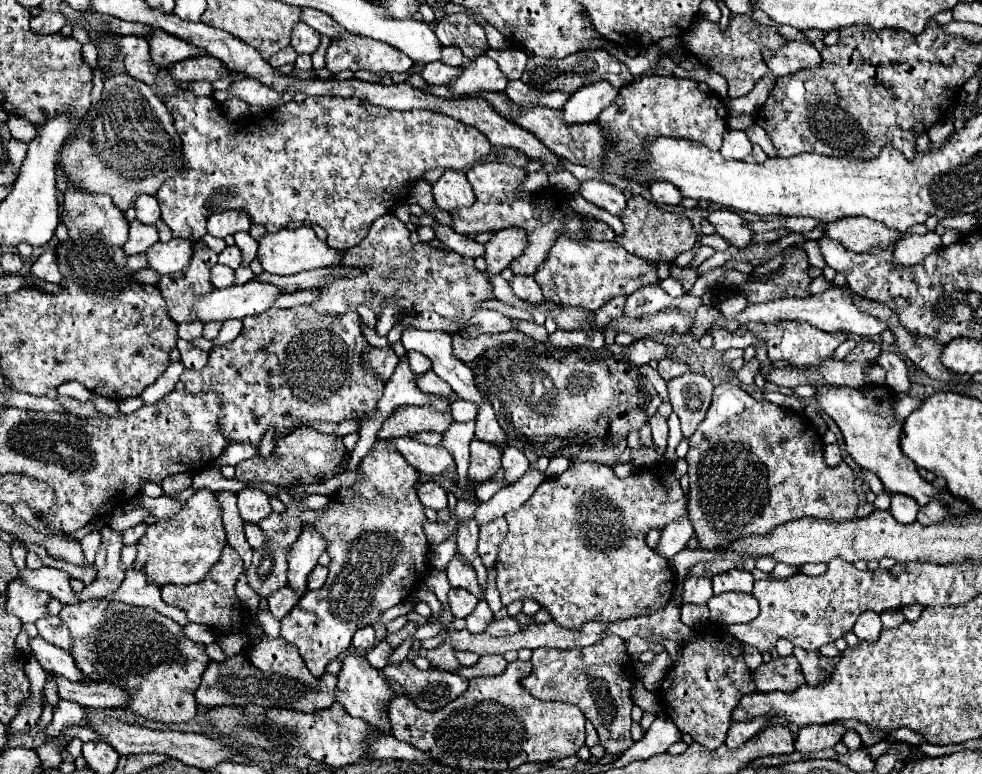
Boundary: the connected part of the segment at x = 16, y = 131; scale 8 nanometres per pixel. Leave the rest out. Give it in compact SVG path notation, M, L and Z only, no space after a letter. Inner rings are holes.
M9 116L7 126L11 130L11 136L23 142L31 142L35 138L35 126L29 120L23 120L21 116Z

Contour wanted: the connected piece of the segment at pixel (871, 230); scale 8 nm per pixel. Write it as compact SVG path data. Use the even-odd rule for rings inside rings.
M847 216L843 220L835 220L835 222L827 224L825 236L841 242L851 252L863 254L863 252L869 252L871 248L887 248L907 234L924 235L927 232L925 224L917 224L906 232L899 232L891 230L885 224L879 224L875 220L863 220L859 216Z

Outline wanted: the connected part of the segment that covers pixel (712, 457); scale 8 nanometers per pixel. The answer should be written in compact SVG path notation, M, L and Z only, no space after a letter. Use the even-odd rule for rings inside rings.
M719 384L713 390L713 402L709 406L709 412L707 412L705 420L697 426L695 434L689 438L689 452L687 452L685 460L689 464L689 482L691 482L689 518L691 518L691 524L695 528L697 538L699 538L699 544L705 550L715 550L715 548L727 546L729 542L733 542L737 538L743 538L747 534L767 534L777 524L785 524L789 520L797 520L797 518L803 518L803 516L825 518L825 520L835 520L837 522L837 520L853 520L855 514L857 514L859 498L857 498L857 492L855 492L855 474L845 462L841 462L839 466L833 466L833 468L823 462L823 438L821 438L817 426L805 414L801 414L797 410L783 408L783 406L777 406L777 404L767 402L767 400L757 402L751 394L747 394L743 388L733 386L733 384Z

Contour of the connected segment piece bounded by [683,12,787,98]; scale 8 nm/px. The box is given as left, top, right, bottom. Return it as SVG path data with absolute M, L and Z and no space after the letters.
M731 12L727 28L721 28L717 22L697 20L695 26L691 26L683 34L683 44L689 48L689 52L695 54L705 66L709 66L711 70L715 70L717 74L721 74L727 80L731 98L749 94L753 90L753 86L767 74L767 64L763 60L761 50L763 48L779 50L781 46L785 46L785 42L787 40L783 40L783 36L779 34L777 28L755 24L751 18L751 12L747 12L747 14Z

